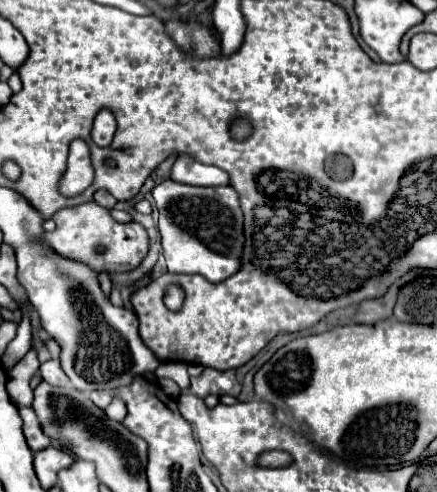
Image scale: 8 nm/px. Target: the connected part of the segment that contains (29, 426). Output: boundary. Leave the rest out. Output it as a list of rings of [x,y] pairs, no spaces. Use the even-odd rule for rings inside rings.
[[[19,407],[19,415],[23,419],[23,433],[25,433],[25,439],[27,439],[27,445],[31,447],[31,451],[39,451],[39,449],[49,447],[51,439],[45,437],[33,409],[31,407]]]

